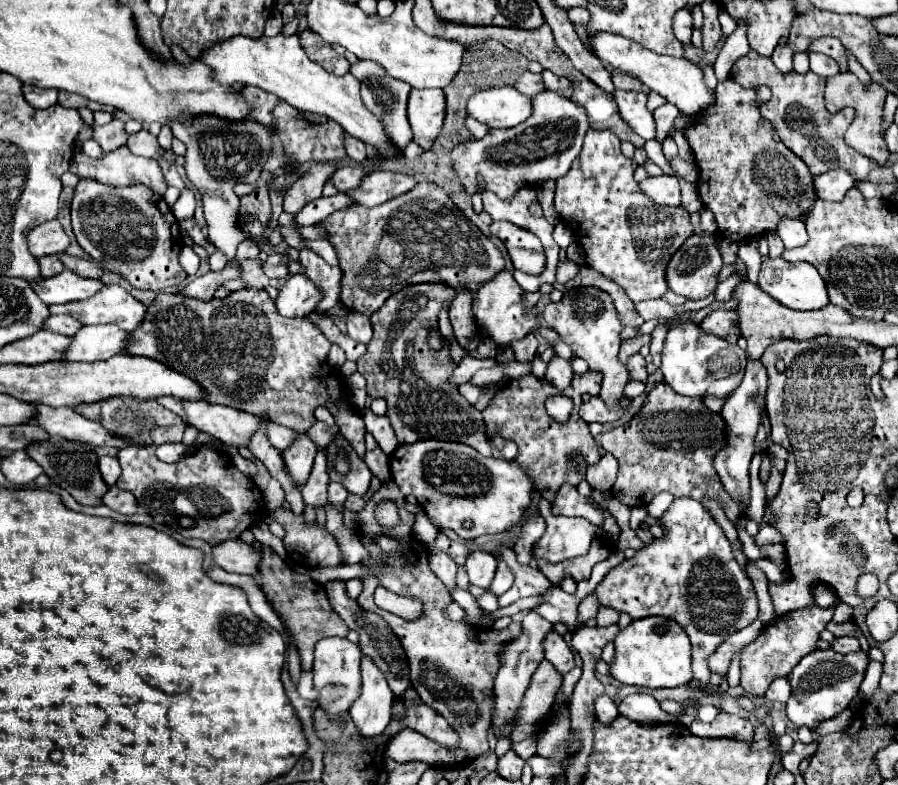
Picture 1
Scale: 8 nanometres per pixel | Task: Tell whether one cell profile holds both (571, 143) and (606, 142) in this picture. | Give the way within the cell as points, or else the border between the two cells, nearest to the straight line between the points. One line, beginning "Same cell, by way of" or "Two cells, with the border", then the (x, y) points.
Two cells, with the border (555, 180), (560, 180), (560, 177), (564, 177), (570, 170), (572, 161), (576, 159), (578, 153), (582, 150), (583, 140), (589, 128)

